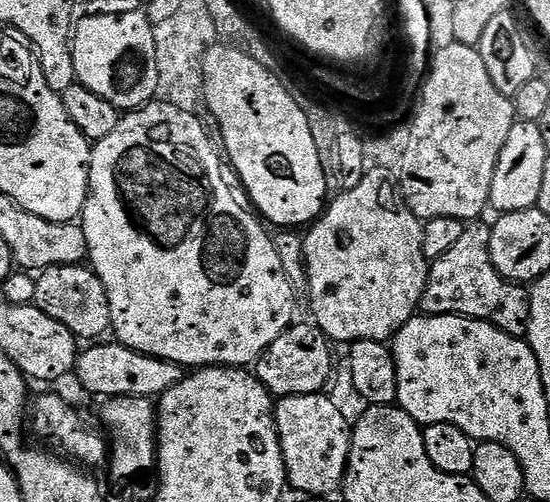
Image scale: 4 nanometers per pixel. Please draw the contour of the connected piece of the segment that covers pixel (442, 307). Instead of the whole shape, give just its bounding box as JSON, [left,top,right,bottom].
[420,221,531,338]

